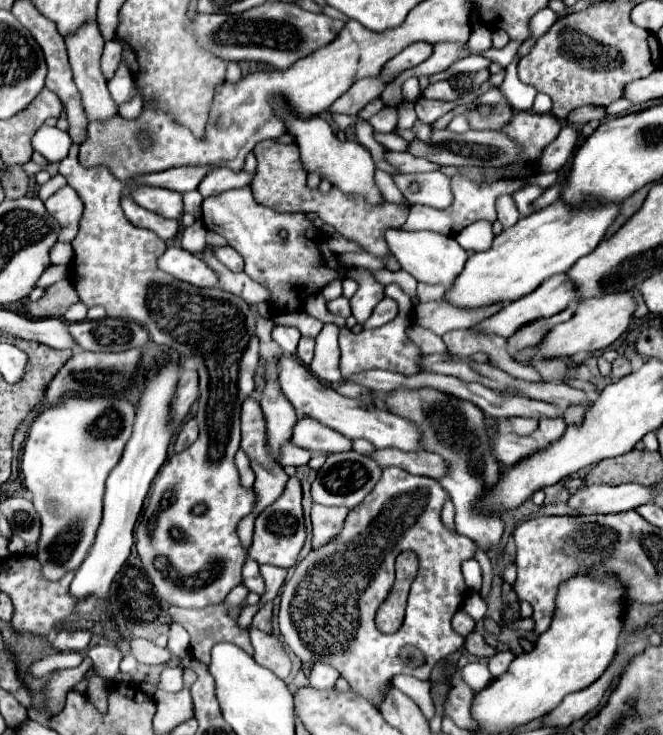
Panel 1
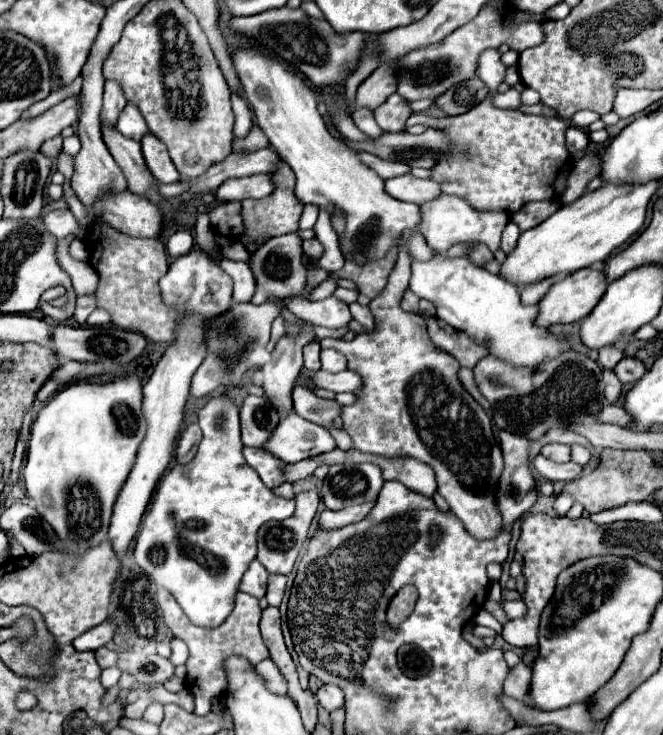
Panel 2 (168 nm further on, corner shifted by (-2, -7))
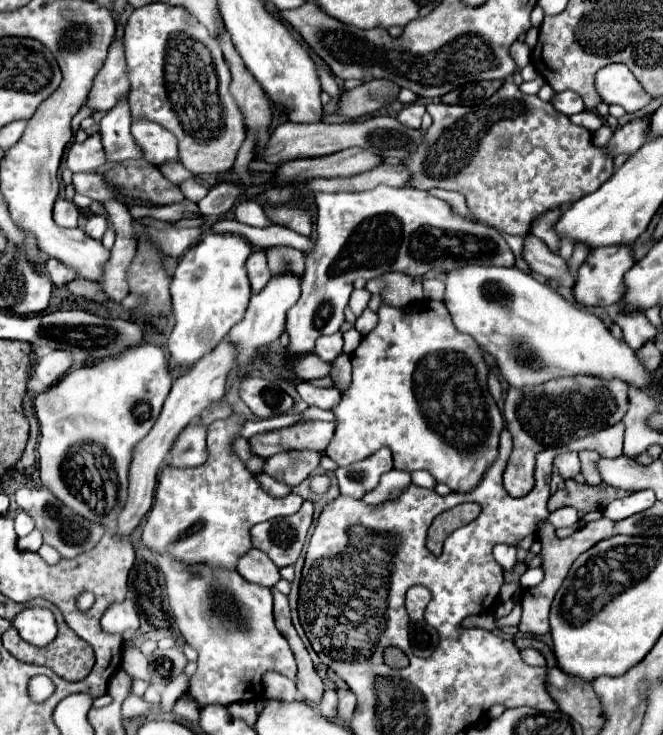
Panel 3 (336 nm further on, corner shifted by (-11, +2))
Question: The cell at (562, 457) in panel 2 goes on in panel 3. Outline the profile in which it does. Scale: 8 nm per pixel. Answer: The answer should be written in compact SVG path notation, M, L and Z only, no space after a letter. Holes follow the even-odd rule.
M562 453L556 457L554 465L558 467L562 479L574 479L580 473L580 459L578 453Z

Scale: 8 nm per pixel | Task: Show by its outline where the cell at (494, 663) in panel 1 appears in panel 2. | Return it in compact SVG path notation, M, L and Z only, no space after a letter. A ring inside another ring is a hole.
M519 662L517 666L509 668L507 680L503 682L503 692L505 692L507 696L513 696L515 700L523 702L523 700L527 700L529 680L531 680L531 668L525 666L523 662Z

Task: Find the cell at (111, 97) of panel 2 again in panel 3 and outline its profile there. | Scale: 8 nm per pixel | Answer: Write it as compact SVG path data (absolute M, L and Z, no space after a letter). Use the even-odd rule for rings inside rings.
M124 99L100 121L100 137L106 153L106 163L140 159L140 151L130 135L130 123L130 107Z

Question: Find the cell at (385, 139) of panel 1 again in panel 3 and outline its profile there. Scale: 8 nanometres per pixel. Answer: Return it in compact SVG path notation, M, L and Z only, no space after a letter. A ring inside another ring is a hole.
M318 69L318 75L320 75L320 83L322 83L322 89L326 91L326 93L330 93L332 97L340 97L340 89L338 89L338 85L336 85L336 81L334 81L334 77L330 75L330 71L326 71L326 69Z

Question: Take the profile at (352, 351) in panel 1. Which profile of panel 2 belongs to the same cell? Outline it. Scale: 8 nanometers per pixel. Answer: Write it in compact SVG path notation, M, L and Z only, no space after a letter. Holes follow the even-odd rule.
M403 232L403 244L399 244L399 258L389 276L387 286L369 304L377 330L371 334L359 334L353 340L343 340L343 338L319 340L321 346L329 346L343 352L349 362L347 368L359 372L363 378L363 388L357 392L359 400L353 406L343 406L345 432L351 436L353 448L361 452L381 454L381 456L411 456L421 462L427 462L437 474L437 486L439 486L437 492L447 500L451 512L461 520L467 532L475 538L495 538L503 530L503 518L495 498L499 488L499 478L503 472L501 448L493 438L491 418L465 392L465 388L457 380L459 362L447 352L439 350L437 354L437 348L427 336L425 320L401 308L401 298L403 292L407 290L409 276L411 276L411 264L409 264L411 256L407 252L407 236L411 236L411 232Z

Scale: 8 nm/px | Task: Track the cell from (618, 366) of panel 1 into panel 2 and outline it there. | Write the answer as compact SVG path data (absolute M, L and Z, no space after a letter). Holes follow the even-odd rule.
M627 356L615 366L615 374L623 384L635 384L645 374L645 366L637 358Z

